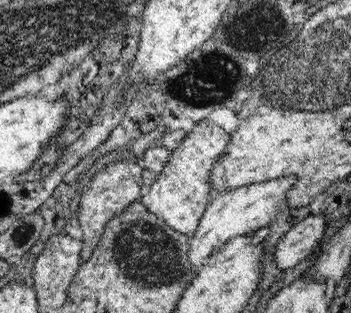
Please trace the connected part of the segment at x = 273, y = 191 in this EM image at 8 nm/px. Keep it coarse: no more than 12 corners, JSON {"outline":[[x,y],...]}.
{"outline":[[298,179],[219,192],[189,235],[198,269],[220,244],[268,226]]}

